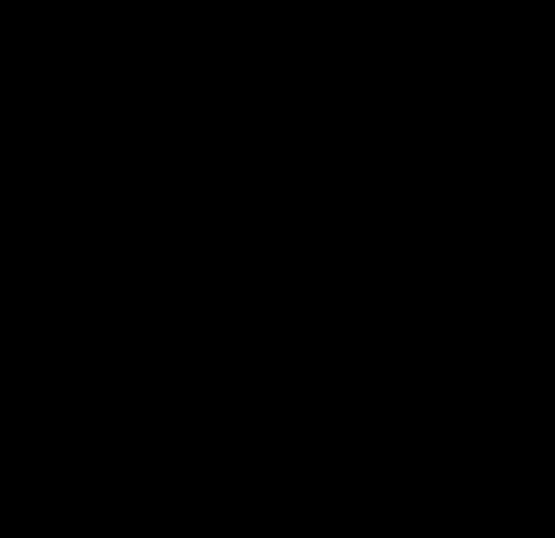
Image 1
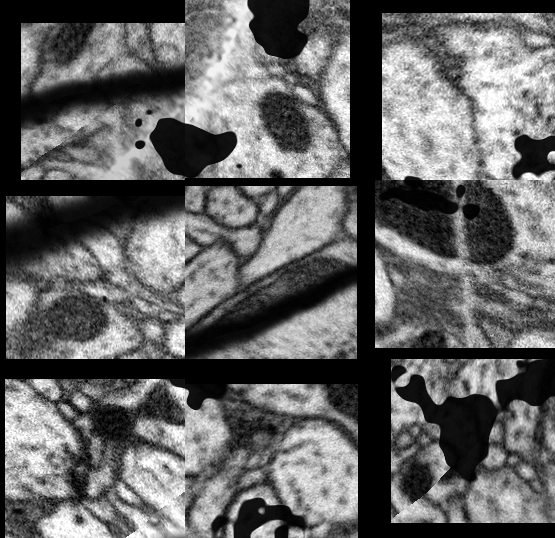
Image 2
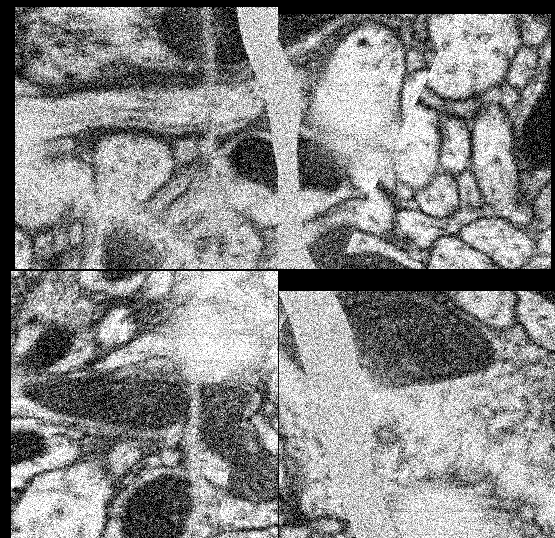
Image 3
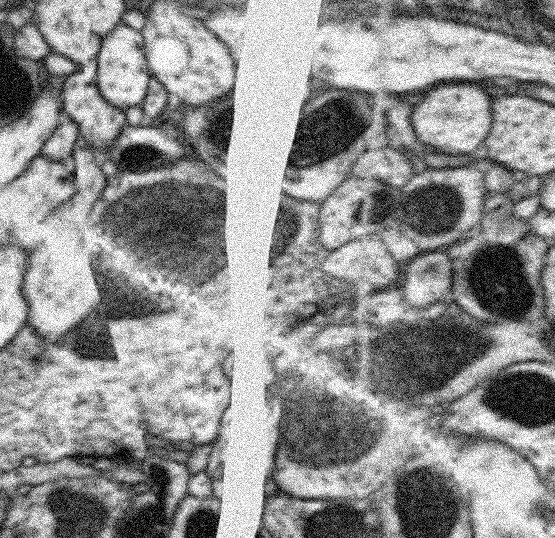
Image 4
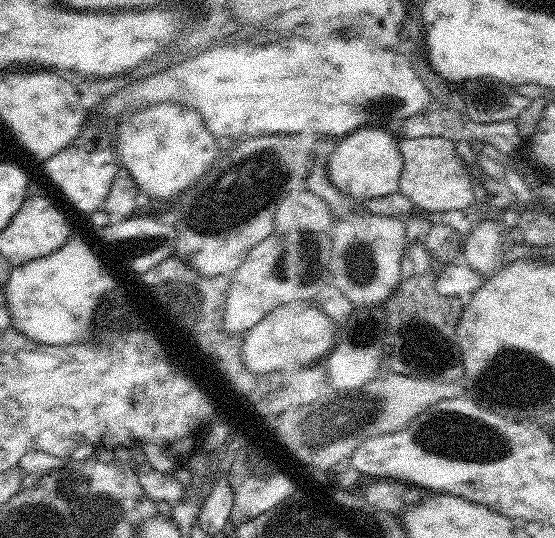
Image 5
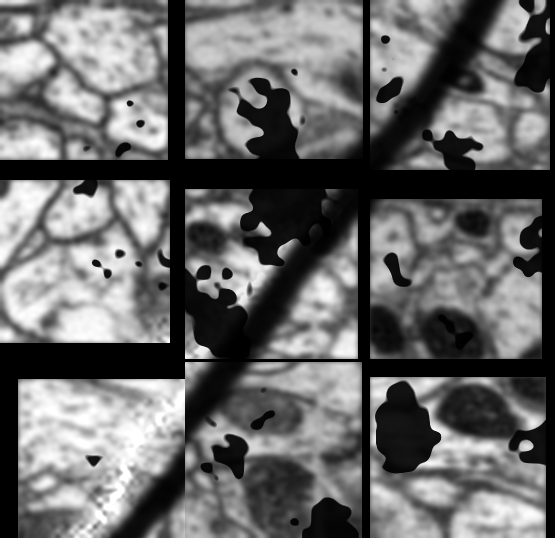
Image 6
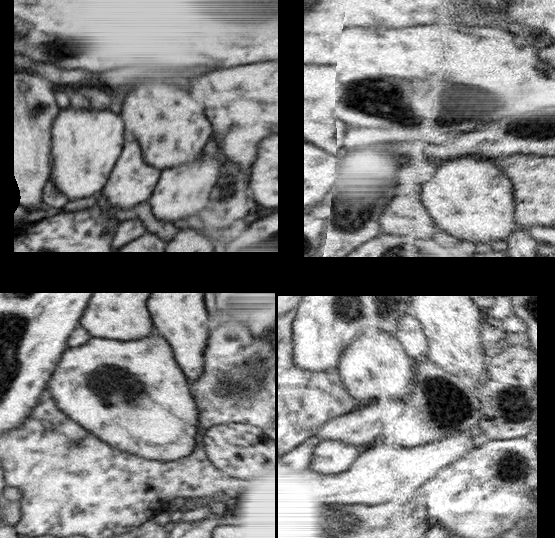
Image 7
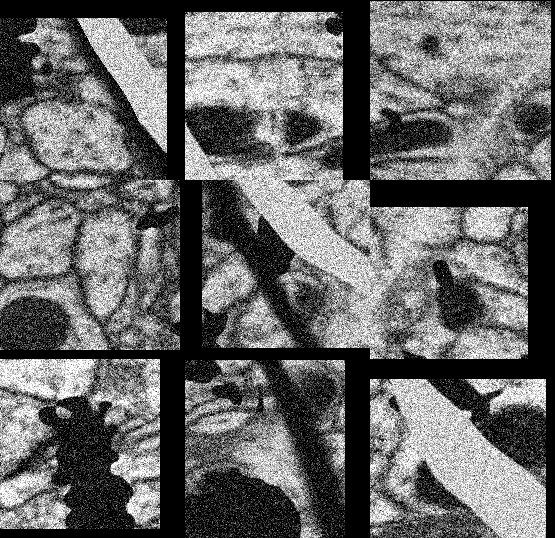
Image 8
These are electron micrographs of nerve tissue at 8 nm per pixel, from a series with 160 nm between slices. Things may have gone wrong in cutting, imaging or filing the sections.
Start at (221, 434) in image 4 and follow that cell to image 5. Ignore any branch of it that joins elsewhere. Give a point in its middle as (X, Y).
(217, 512)

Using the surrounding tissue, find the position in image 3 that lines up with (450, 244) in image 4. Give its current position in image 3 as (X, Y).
(109, 298)

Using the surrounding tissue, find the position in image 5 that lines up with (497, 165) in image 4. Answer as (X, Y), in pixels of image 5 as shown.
(417, 205)

